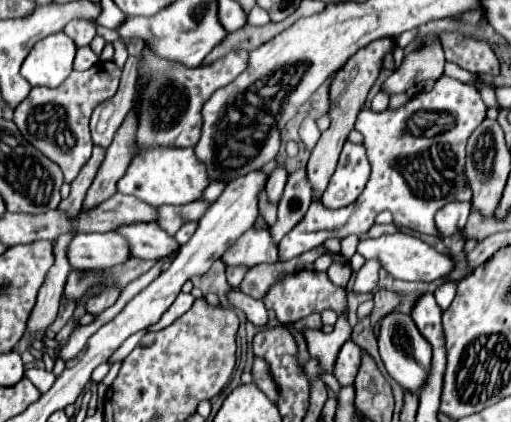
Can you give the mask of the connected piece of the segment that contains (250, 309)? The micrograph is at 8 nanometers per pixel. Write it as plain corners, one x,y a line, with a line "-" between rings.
234,289
228,295
228,299
230,299
230,303
234,307
240,307
246,313
248,321
252,321
256,327
266,327
268,325
268,311
266,311
266,307
264,307
262,301
244,295
240,289

